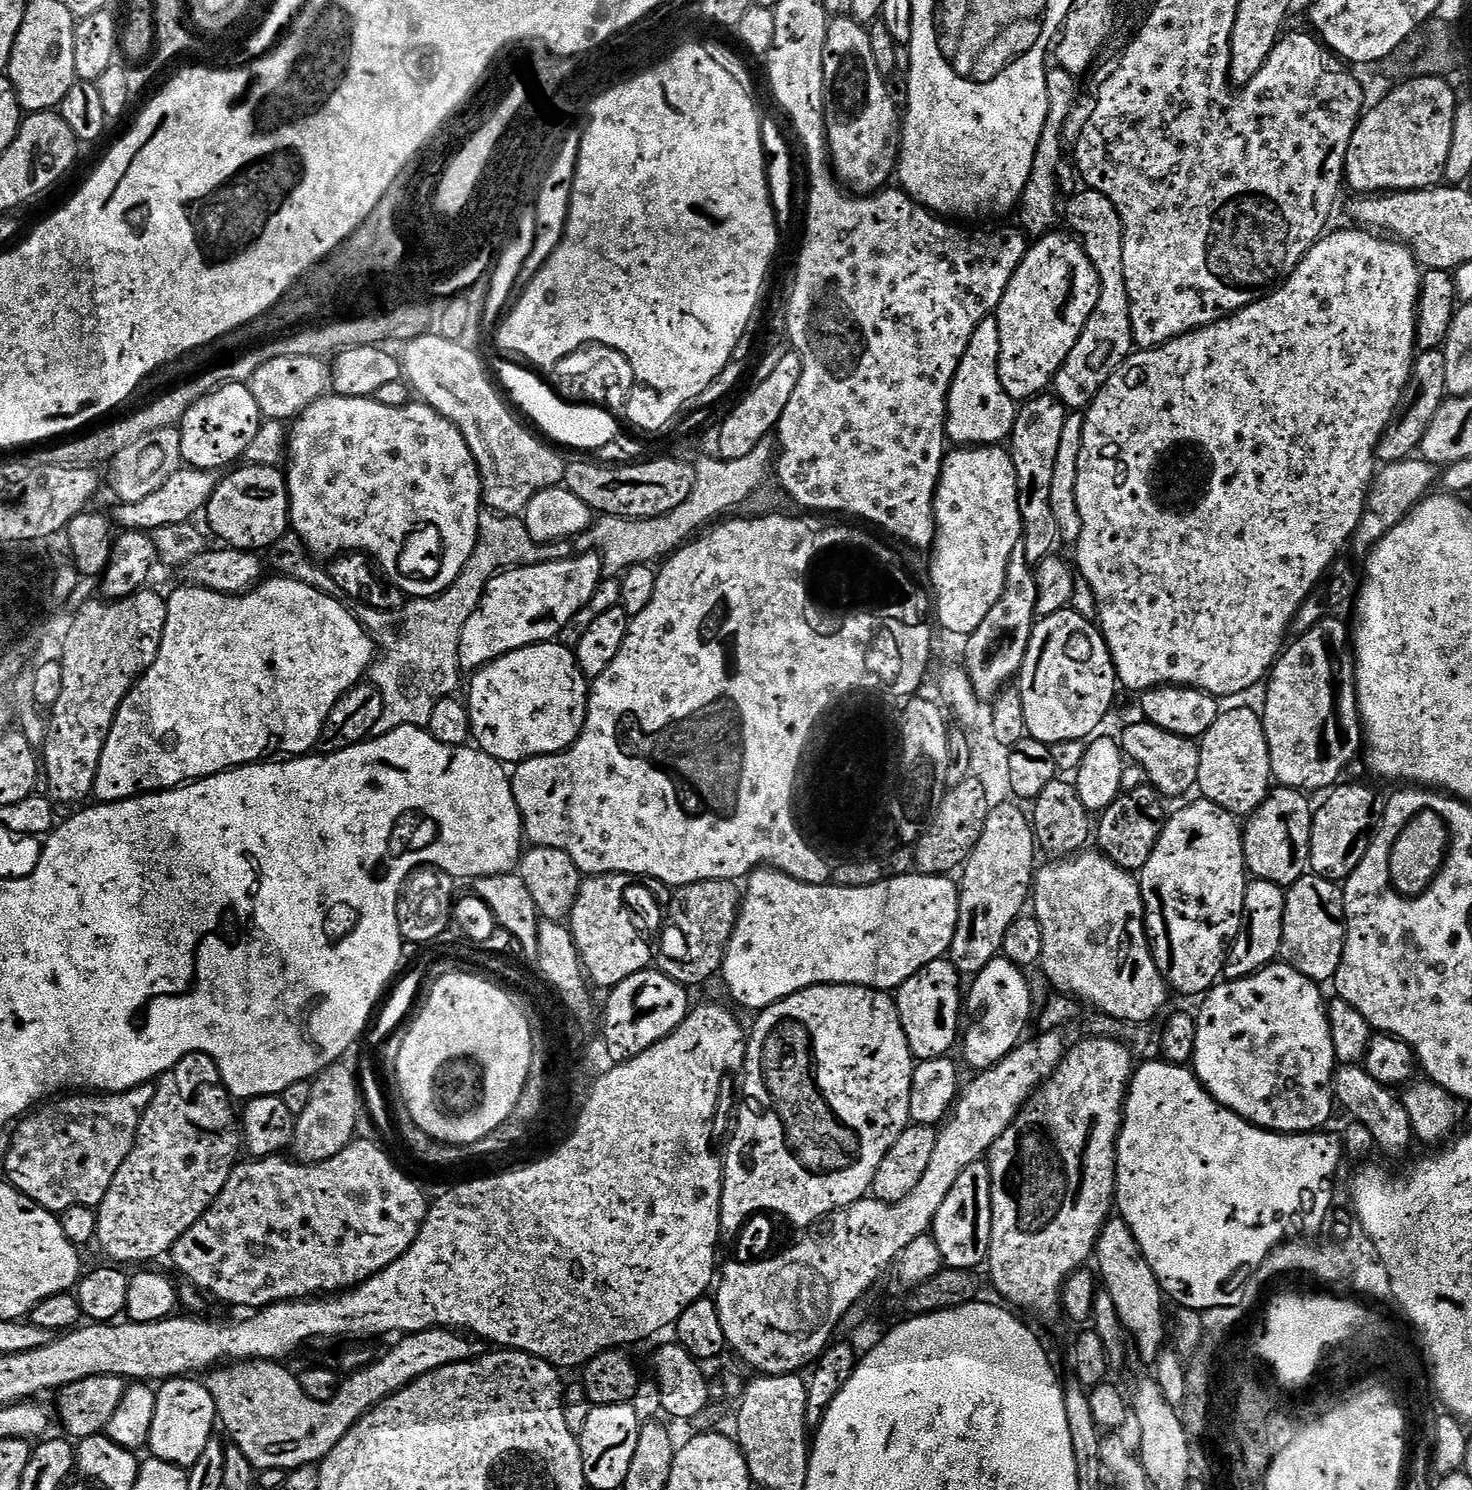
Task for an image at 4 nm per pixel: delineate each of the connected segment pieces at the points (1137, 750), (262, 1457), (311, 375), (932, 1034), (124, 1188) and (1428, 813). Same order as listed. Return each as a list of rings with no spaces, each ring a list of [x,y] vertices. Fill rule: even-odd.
[[[1147,722],[1139,723],[1130,725],[1118,736],[1125,757],[1142,768],[1147,783],[1156,788],[1161,796],[1184,796],[1188,791],[1193,791],[1198,778],[1199,743],[1190,738],[1182,738],[1182,734],[1170,734],[1170,730],[1158,730],[1158,726]]]
[[[427,1328],[421,1332],[401,1335],[397,1340],[400,1341],[385,1356],[377,1355],[368,1367],[353,1371],[349,1375],[352,1377],[341,1383],[336,1397],[330,1402],[318,1402],[310,1398],[306,1390],[302,1390],[297,1373],[295,1371],[292,1373],[290,1369],[284,1368],[288,1366],[275,1360],[228,1362],[209,1371],[206,1383],[216,1403],[219,1423],[228,1431],[227,1439],[242,1450],[242,1454],[249,1459],[256,1470],[266,1468],[291,1470],[319,1465],[320,1461],[330,1454],[330,1450],[334,1450],[334,1446],[342,1442],[344,1435],[377,1404],[442,1366],[475,1360],[486,1352],[485,1341],[454,1328]]]
[[[306,355],[279,356],[263,364],[248,383],[263,419],[288,422],[297,418],[331,387],[331,367],[321,358]]]
[[[945,958],[922,966],[918,974],[906,978],[906,982],[895,989],[894,999],[902,1030],[906,1030],[906,1042],[917,1061],[948,1056],[955,1044],[957,1047],[962,1032],[960,980],[962,981],[961,973],[956,971],[951,959]]]
[[[194,1052],[155,1081],[156,1093],[140,1119],[134,1146],[126,1162],[118,1166],[118,1174],[114,1174],[114,1182],[110,1182],[110,1190],[106,1190],[106,1198],[98,1209],[95,1243],[100,1244],[101,1250],[112,1259],[109,1261],[120,1266],[144,1266],[147,1260],[167,1257],[178,1238],[182,1238],[182,1234],[186,1234],[186,1230],[190,1230],[190,1226],[194,1226],[194,1222],[198,1222],[215,1202],[222,1186],[226,1186],[230,1174],[236,1169],[242,1156],[238,1112],[232,1109],[233,1097],[229,1096],[223,1083],[211,1084],[207,1075],[217,1075],[216,1063],[203,1052]]]
[[[1422,806],[1419,816],[1405,821],[1390,845],[1388,886],[1393,895],[1406,902],[1418,902],[1427,891],[1435,887],[1442,876],[1442,864],[1450,858],[1450,854],[1442,852],[1446,838],[1452,838],[1452,835],[1435,806]],[[1416,856],[1420,856],[1420,864],[1416,861]]]

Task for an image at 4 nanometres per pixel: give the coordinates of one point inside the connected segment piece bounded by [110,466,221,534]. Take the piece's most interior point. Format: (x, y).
(185, 493)

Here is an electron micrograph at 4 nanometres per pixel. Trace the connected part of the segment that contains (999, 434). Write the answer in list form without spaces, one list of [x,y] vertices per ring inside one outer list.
[[[995,315],[987,316],[970,334],[970,346],[966,346],[966,354],[962,354],[962,362],[954,374],[954,382],[948,391],[948,422],[946,436],[956,446],[1000,446],[1011,437],[1015,424],[1018,404],[1002,390],[1002,382],[998,378],[998,362],[1000,361],[1000,335]]]

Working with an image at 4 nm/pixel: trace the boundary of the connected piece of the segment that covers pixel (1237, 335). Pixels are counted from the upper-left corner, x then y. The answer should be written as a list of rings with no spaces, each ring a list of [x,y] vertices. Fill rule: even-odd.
[[[1360,226],[1351,227],[1344,228],[1341,232],[1329,231],[1321,236],[1312,249],[1301,258],[1300,264],[1288,275],[1288,279],[1262,299],[1254,301],[1253,304],[1247,304],[1245,308],[1239,308],[1236,312],[1223,316],[1221,320],[1207,324],[1204,328],[1195,328],[1193,332],[1187,332],[1178,338],[1169,340],[1166,345],[1133,351],[1128,359],[1109,377],[1084,412],[1086,434],[1082,434],[1082,436],[1086,436],[1086,444],[1081,446],[1082,458],[1078,462],[1077,476],[1077,506],[1078,510],[1084,508],[1084,518],[1082,520],[1081,536],[1074,543],[1074,550],[1076,550],[1074,564],[1079,575],[1084,576],[1089,582],[1094,592],[1094,598],[1097,599],[1098,627],[1103,632],[1104,641],[1108,644],[1108,649],[1112,655],[1112,661],[1116,667],[1117,681],[1123,687],[1125,684],[1133,694],[1139,694],[1163,684],[1182,684],[1208,692],[1211,696],[1217,698],[1225,698],[1224,696],[1236,696],[1239,692],[1254,687],[1260,679],[1261,683],[1269,675],[1272,665],[1276,663],[1285,647],[1286,639],[1284,640],[1284,635],[1287,632],[1289,634],[1293,627],[1293,620],[1298,614],[1304,599],[1312,595],[1317,585],[1325,579],[1324,571],[1328,567],[1329,571],[1337,563],[1336,551],[1344,543],[1347,545],[1353,539],[1356,527],[1363,518],[1365,504],[1368,501],[1369,485],[1378,471],[1376,447],[1386,430],[1386,426],[1395,416],[1396,409],[1400,407],[1400,399],[1404,397],[1404,388],[1408,384],[1408,379],[1412,376],[1412,366],[1415,364],[1418,355],[1416,323],[1417,308],[1420,304],[1422,266],[1417,262],[1416,256],[1409,250],[1408,246],[1400,243],[1399,240],[1385,238],[1375,231],[1365,230]],[[1098,418],[1106,420],[1104,428],[1108,428],[1108,430],[1106,430],[1104,436],[1108,436],[1112,440],[1110,444],[1102,444],[1102,448],[1098,448],[1098,444],[1094,444],[1094,438],[1090,442],[1090,438],[1088,438],[1090,434],[1087,432],[1087,430],[1098,428],[1098,426],[1094,426],[1094,420],[1098,420]]]

